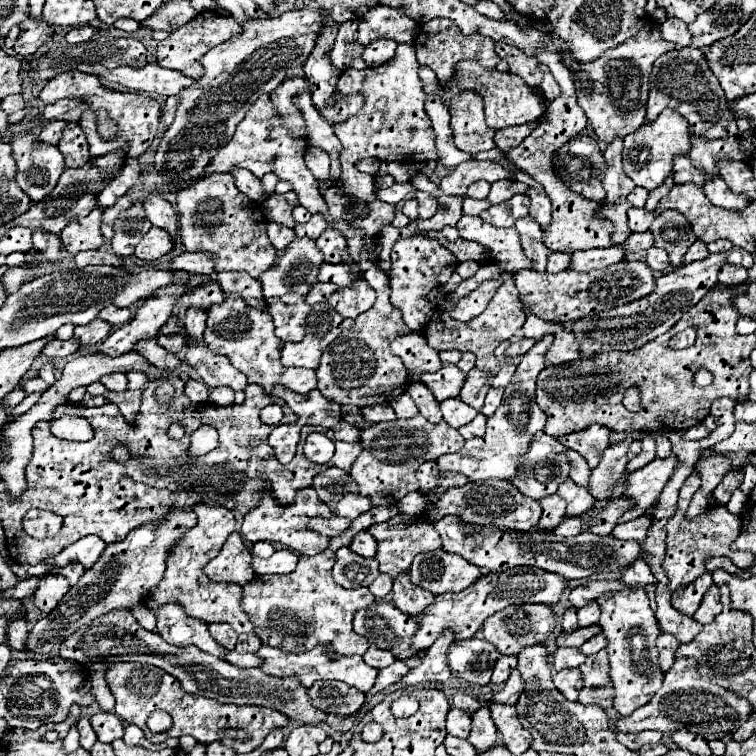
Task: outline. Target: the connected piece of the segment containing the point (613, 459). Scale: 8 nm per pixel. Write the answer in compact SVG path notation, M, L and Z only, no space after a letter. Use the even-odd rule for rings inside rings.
M625 437L623 441L615 441L615 445L609 445L605 449L601 463L593 469L593 475L589 479L589 493L595 499L611 497L611 491L627 465L625 453L627 453L631 441L635 441L635 439L639 439L639 437Z

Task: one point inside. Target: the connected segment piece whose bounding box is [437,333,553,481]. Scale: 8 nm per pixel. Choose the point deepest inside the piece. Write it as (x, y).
(509, 431)

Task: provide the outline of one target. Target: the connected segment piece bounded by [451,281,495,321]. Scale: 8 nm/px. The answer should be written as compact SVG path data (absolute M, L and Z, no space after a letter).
M483 281L473 293L469 293L463 299L459 299L459 303L455 305L455 309L451 311L451 317L455 317L457 321L471 321L479 313L483 313L483 309L491 301L493 293L495 293L493 281Z

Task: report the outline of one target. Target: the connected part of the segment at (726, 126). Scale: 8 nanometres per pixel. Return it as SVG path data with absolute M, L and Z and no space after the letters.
M675 49L659 57L653 65L651 73L651 85L649 85L649 99L647 99L647 115L645 121L653 123L655 117L663 109L675 109L679 115L683 115L689 123L689 129L693 135L703 137L703 139L719 139L727 137L729 129L731 135L737 135L737 125L735 119L729 111L729 103L725 99L725 93L707 67L707 61L703 57L701 49Z

